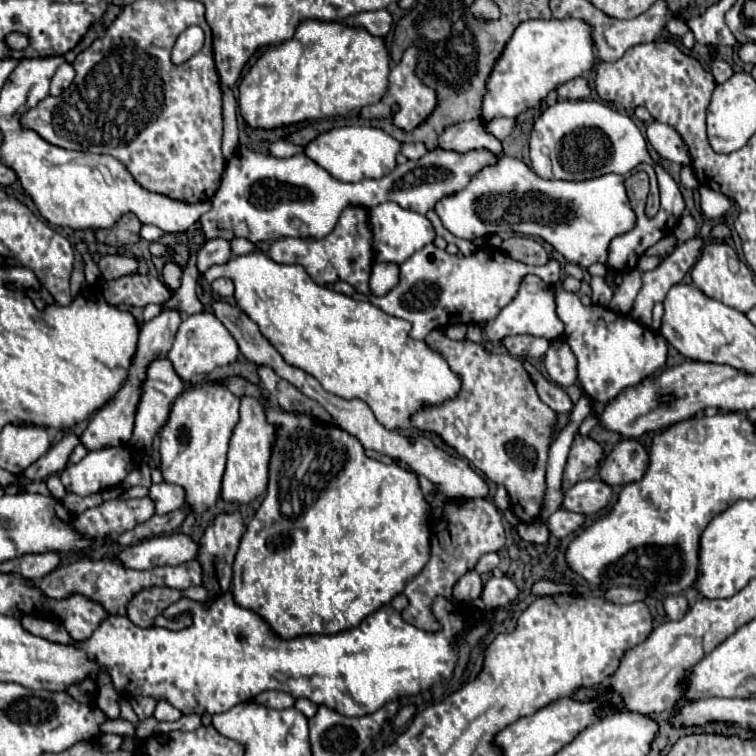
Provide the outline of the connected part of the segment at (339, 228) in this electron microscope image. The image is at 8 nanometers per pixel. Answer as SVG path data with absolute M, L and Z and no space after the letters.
M347 206L337 226L325 238L279 238L269 248L269 258L277 264L299 264L319 286L333 286L343 280L359 294L369 296L369 276L375 260L373 232L369 228L369 212L363 206Z

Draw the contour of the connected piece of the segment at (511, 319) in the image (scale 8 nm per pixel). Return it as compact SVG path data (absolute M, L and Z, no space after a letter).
M525 276L521 286L519 286L517 298L509 306L505 306L495 320L487 322L483 326L483 330L489 338L489 342L501 342L507 336L519 336L519 334L529 334L529 336L547 338L547 340L559 338L563 334L563 322L555 314L555 290L553 290L553 286L545 284L537 276Z

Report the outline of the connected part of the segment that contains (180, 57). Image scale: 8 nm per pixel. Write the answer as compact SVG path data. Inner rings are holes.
M189 26L175 42L171 58L173 64L179 66L181 62L187 62L193 54L197 54L197 50L201 50L203 46L203 30L199 26Z

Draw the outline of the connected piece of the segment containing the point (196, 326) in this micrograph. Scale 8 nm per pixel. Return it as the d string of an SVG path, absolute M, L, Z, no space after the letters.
M199 312L193 316L183 318L175 342L167 354L167 360L173 364L177 376L189 384L195 378L213 372L219 366L227 366L231 364L235 358L239 356L239 346L233 340L233 336L227 332L227 328L215 318L213 312Z

